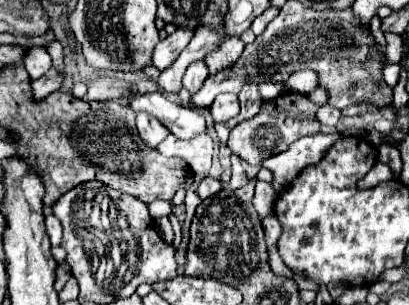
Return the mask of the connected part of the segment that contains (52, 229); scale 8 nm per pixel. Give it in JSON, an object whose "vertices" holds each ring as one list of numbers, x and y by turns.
{"vertices":[[54,214,46,216,46,232,50,236,52,246,60,246,62,244,62,226,60,226,60,220]]}

